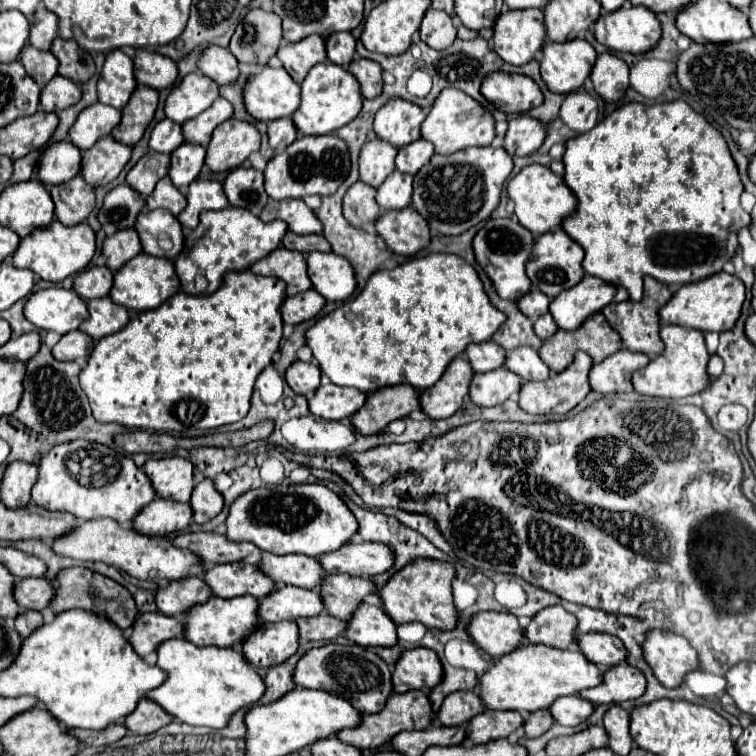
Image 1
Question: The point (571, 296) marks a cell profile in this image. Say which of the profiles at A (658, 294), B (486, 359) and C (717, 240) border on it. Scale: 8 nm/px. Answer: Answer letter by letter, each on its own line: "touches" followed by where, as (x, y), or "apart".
A: touches (612, 303)
B: apart
C: touches (609, 283)

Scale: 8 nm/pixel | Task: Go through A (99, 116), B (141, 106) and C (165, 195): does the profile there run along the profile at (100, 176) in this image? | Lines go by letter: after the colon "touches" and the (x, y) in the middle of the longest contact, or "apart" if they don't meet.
A: touches (95, 142)
B: touches (120, 141)
C: apart

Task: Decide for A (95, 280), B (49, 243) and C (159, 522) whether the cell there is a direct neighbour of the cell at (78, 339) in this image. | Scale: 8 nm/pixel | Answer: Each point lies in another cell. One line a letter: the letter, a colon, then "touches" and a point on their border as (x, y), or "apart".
A: apart
B: apart
C: apart

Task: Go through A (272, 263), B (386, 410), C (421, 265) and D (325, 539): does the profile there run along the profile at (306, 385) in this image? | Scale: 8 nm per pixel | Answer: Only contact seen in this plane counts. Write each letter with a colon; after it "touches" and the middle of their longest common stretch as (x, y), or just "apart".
A: apart
B: apart
C: touches (319, 367)
D: apart

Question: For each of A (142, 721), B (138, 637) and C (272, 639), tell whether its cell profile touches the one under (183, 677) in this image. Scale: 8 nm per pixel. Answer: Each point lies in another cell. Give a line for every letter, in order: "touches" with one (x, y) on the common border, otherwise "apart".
A: touches (161, 706)
B: touches (162, 643)
C: touches (247, 660)

